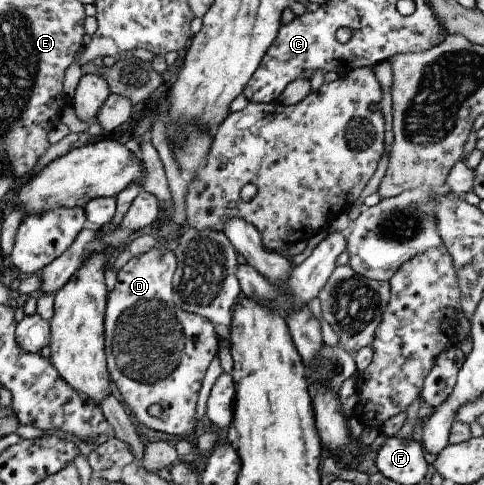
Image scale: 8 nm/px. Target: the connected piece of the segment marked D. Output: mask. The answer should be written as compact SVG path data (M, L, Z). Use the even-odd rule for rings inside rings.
M151 249L140 257L133 257L126 263L122 268L119 269L117 274L117 281L114 289L108 292L107 295L107 306L105 307L105 352L108 360L108 371L111 377L111 381L114 385L114 390L128 409L129 413L132 413L136 420L142 425L146 425L154 431L162 431L162 433L168 433L168 435L174 435L174 437L188 437L191 433L197 434L199 432L198 422L196 422L196 402L198 401L198 391L202 385L202 379L206 375L206 369L212 359L217 357L217 351L219 348L219 339L214 327L214 324L201 315L186 312L174 301L173 298L173 275L177 268L176 256L170 252L165 251L164 255L160 253L159 249ZM150 405L161 405L164 408L164 414L160 418L155 418L148 414L148 407Z

